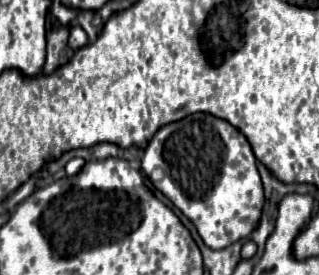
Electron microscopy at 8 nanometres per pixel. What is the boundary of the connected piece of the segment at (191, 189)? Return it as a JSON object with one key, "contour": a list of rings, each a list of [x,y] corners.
{"contour":[[[206,112],[190,114],[162,126],[142,156],[142,172],[184,212],[204,244],[214,250],[250,236],[258,228],[266,200],[252,146],[242,132],[234,136],[232,132],[234,126],[222,118]]]}

